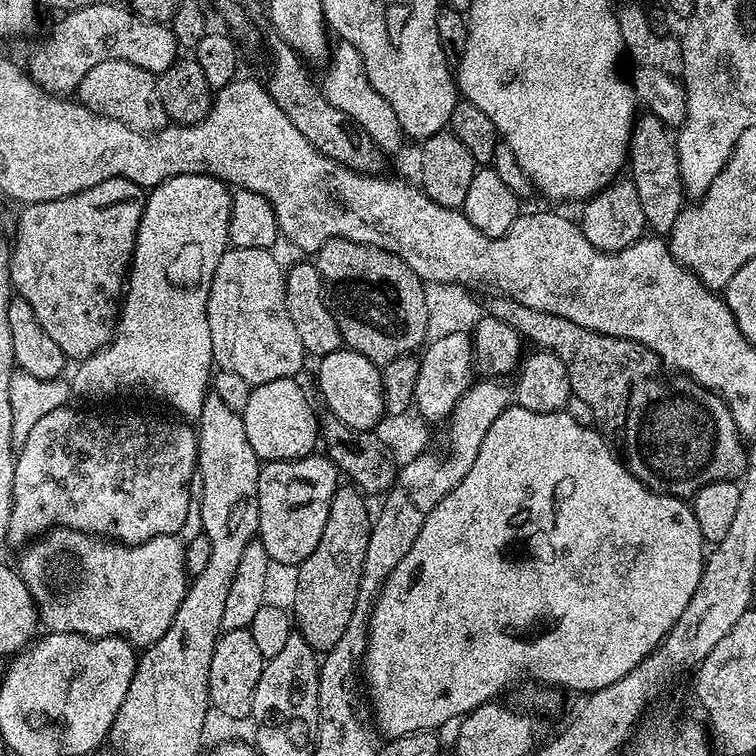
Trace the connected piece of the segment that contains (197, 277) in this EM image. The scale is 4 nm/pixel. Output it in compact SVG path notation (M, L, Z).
M182 174L162 182L147 193L112 343L75 365L76 373L70 376L70 388L75 395L77 392L88 400L100 400L127 388L145 388L158 399L165 400L176 411L173 413L184 418L199 417L204 400L210 395L210 381L214 375L208 295L214 270L218 270L222 254L230 247L228 227L231 205L229 185L217 176Z

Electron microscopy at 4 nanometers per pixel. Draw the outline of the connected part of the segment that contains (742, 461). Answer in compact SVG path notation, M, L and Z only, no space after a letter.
M496 294L493 297L486 302L490 316L514 326L525 341L533 340L537 349L553 352L562 358L562 366L566 366L566 374L572 383L572 395L582 398L582 402L590 406L590 414L599 431L614 441L624 465L640 483L655 492L691 498L703 484L736 480L743 476L748 465L748 449L745 441L740 441L743 440L742 434L719 394L689 376L669 374L660 363L660 357L638 342L586 330L566 318L558 318L558 314L546 314L542 310L522 306L522 302L510 296Z

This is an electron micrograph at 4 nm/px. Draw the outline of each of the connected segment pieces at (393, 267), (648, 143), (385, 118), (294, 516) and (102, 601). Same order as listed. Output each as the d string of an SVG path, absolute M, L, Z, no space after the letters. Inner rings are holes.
M334 238L315 253L314 263L324 280L324 288L334 301L336 321L340 324L340 339L347 347L370 358L370 362L377 366L383 366L394 362L394 358L415 353L429 339L425 281L418 274L414 274L414 270L410 270L410 266L406 266L400 256L390 254L378 246L350 242L346 238Z
M645 111L636 117L626 168L629 173L632 171L630 179L634 190L638 194L638 202L642 202L642 214L644 215L645 225L656 234L671 233L674 222L678 222L678 214L686 206L684 183L680 177L680 163L678 162L676 141L673 133L670 131L669 125L661 122L653 112Z
M340 42L331 49L330 59L327 61L328 69L324 72L324 84L322 91L324 97L330 102L330 106L338 106L342 114L346 114L359 128L379 146L385 154L396 152L402 141L402 131L394 110L390 110L390 102L370 86L370 78L366 78L366 66L362 66L362 54L354 50L354 46Z
M313 454L300 460L269 460L260 469L258 478L258 518L260 530L258 539L266 548L271 563L292 564L298 566L318 546L318 538L322 538L322 530L326 526L326 514L330 514L330 502L338 487L338 469L327 455Z
M55 527L50 529L49 532L45 532L43 536L31 541L21 552L24 553L20 556L20 564L18 563L19 574L26 582L32 600L36 603L39 623L43 627L45 624L45 629L48 632L82 634L83 636L90 636L94 640L103 636L122 636L134 646L153 644L158 642L158 638L162 638L162 634L166 634L166 630L170 630L170 622L174 622L174 614L178 614L178 606L182 606L182 598L188 592L190 583L190 577L184 565L184 544L176 536L158 536L141 544L121 544L111 538L105 538L90 532Z

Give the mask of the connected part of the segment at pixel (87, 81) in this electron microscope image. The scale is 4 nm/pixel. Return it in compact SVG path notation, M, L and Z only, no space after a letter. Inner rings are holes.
M125 60L98 62L98 66L94 66L82 78L75 95L89 112L120 120L139 132L159 132L169 123L166 110L162 110L162 98L158 98L156 76L142 70L142 66L134 66Z

